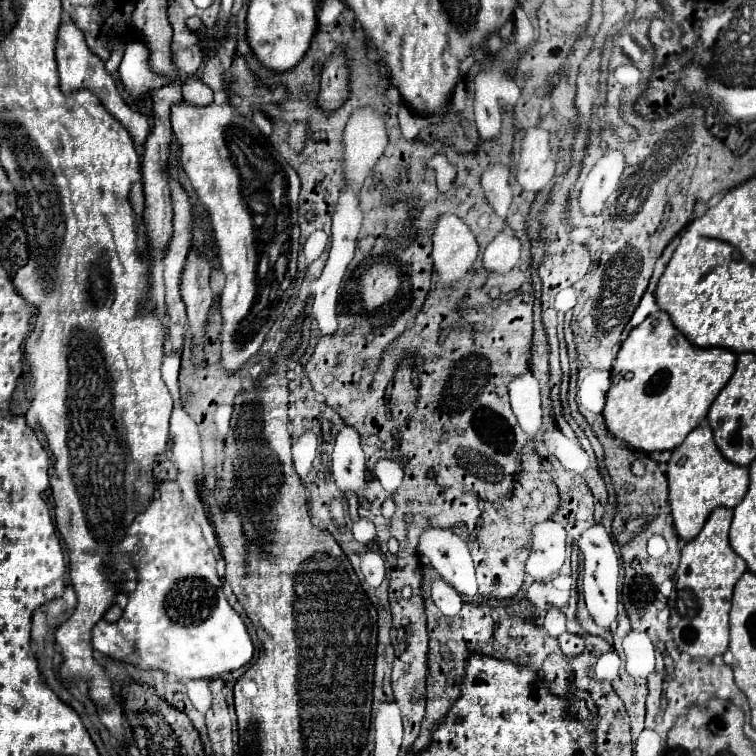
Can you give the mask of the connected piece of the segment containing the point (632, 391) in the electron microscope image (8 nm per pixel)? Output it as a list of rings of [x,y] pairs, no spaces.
[[[656,311],[648,315],[638,327],[634,327],[628,339],[622,343],[620,353],[614,361],[610,375],[610,391],[606,395],[604,419],[610,433],[626,441],[630,447],[652,453],[652,451],[672,451],[676,449],[686,435],[706,421],[708,409],[720,389],[728,383],[736,369],[736,353],[722,347],[696,347],[686,335],[674,327],[666,311]]]

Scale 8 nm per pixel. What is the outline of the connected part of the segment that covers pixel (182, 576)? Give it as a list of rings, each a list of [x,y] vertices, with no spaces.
[[[166,481],[158,489],[158,497],[152,499],[148,509],[132,521],[126,529],[126,537],[118,543],[122,553],[128,553],[138,571],[136,591],[130,593],[128,605],[116,623],[100,619],[92,629],[92,645],[104,655],[120,661],[134,663],[142,669],[162,669],[174,675],[178,681],[186,679],[214,679],[222,673],[236,671],[250,663],[254,657],[254,645],[242,623],[240,615],[228,605],[222,591],[222,581],[216,573],[216,557],[204,541],[200,525],[194,521],[194,509],[182,505],[182,491]]]

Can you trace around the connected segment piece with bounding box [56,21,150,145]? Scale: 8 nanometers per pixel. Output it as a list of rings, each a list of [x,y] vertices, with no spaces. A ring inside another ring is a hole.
[[[73,21],[62,23],[62,27],[60,27],[58,43],[56,43],[56,61],[58,61],[58,73],[60,73],[60,87],[62,87],[62,91],[66,91],[66,93],[70,93],[74,89],[88,89],[88,91],[92,91],[100,99],[100,103],[106,107],[106,111],[114,119],[118,119],[130,131],[130,135],[134,137],[134,141],[140,143],[140,145],[144,145],[144,141],[146,141],[146,137],[150,133],[148,119],[140,111],[134,111],[122,99],[122,95],[120,95],[120,91],[116,87],[114,77],[104,67],[104,61],[98,55],[90,53],[90,49],[86,47],[82,31],[76,27]]]

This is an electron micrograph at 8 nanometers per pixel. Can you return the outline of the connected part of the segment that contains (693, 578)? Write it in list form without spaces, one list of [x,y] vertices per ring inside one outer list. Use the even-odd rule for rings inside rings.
[[[716,507],[706,525],[698,533],[696,539],[688,541],[682,549],[682,559],[674,575],[674,591],[668,599],[670,605],[670,631],[680,651],[686,651],[694,659],[712,659],[714,655],[722,655],[728,649],[728,613],[730,613],[730,599],[732,589],[740,575],[746,571],[746,563],[742,557],[730,547],[728,543],[728,529],[732,523],[732,509]]]

